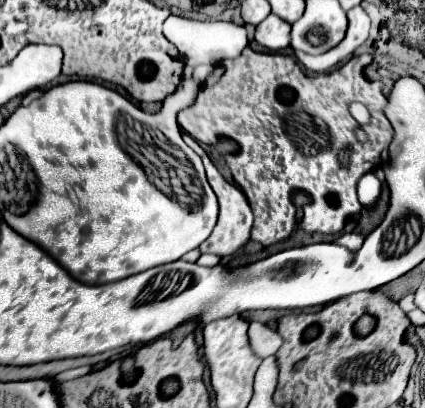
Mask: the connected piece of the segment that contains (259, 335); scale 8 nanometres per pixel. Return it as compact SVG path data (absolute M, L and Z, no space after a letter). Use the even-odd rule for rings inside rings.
M251 322L251 326L249 326L249 340L251 340L253 352L259 358L273 356L281 348L281 342L283 342L275 328L271 328L267 324L261 324L261 322Z

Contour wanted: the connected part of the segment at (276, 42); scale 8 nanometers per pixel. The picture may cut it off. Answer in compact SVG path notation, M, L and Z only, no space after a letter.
M269 14L269 18L257 26L255 40L269 50L283 50L291 44L291 24Z

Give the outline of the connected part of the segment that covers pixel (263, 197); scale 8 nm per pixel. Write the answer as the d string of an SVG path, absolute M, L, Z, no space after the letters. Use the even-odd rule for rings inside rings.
M245 48L239 58L225 60L221 64L219 78L203 84L195 104L179 112L179 126L197 142L209 146L215 146L221 138L237 142L239 150L233 154L225 154L225 162L231 168L235 184L243 190L253 210L255 222L251 228L251 238L255 242L271 246L275 242L287 240L297 228L305 232L339 234L345 228L347 220L361 212L361 206L357 202L357 182L363 174L381 166L383 152L393 138L393 130L383 116L383 108L387 104L383 84L371 82L365 76L365 66L369 66L371 60L371 54L353 56L347 64L333 70L331 74L309 76L291 56L253 52L251 48ZM353 100L365 104L371 112L371 122L367 126L361 126L349 114L349 104ZM355 128L361 128L367 134L365 144L357 142L353 134ZM297 196L305 200L305 204L301 206L303 218L299 222L295 204Z

